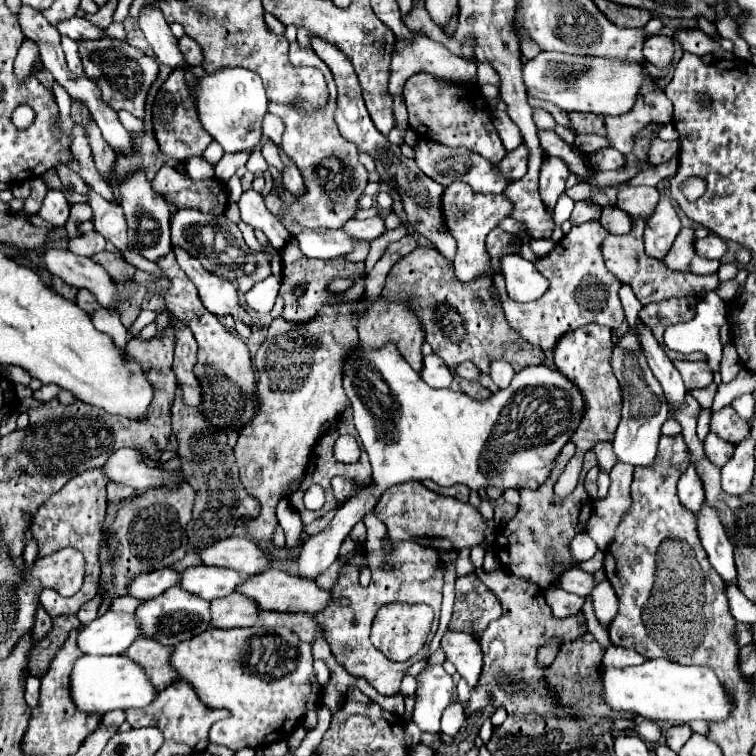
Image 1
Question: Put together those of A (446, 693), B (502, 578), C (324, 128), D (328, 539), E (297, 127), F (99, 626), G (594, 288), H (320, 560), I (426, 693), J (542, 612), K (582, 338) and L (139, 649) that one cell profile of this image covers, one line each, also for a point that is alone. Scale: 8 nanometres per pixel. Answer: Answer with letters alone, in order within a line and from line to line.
A I
B J
C E
D H
F
G
K
L

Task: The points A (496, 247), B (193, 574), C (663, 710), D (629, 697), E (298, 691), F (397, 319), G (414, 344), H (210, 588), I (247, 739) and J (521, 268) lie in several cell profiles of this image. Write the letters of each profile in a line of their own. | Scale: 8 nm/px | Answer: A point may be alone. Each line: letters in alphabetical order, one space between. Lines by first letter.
A
B H
C D
E I
F G
J

